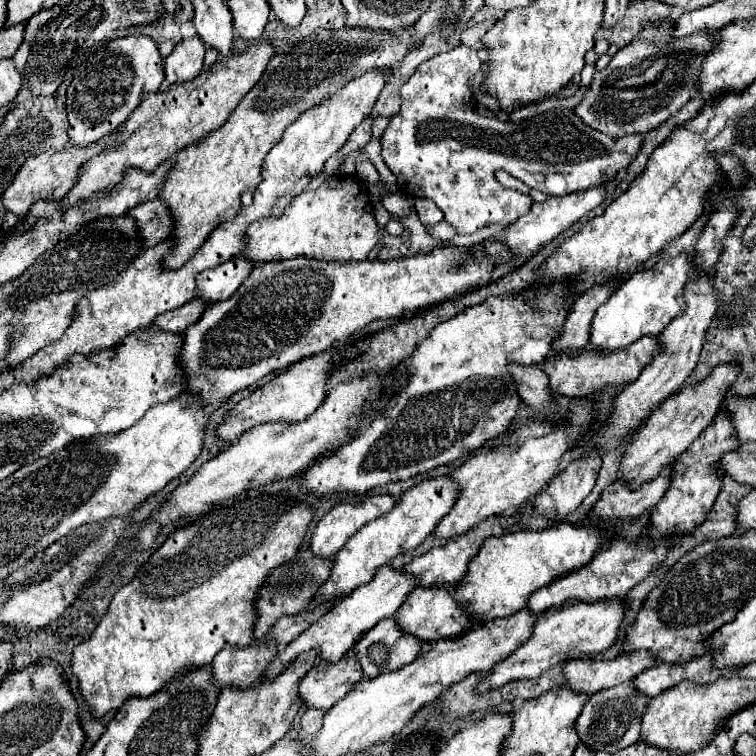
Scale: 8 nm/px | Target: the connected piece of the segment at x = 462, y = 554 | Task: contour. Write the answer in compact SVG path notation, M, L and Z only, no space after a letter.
M507 514L507 516L495 516L495 520L483 520L483 524L479 524L479 528L471 528L471 532L467 532L467 536L459 536L459 540L449 540L445 546L433 548L427 554L413 558L409 564L405 564L405 570L419 576L421 578L421 586L445 586L445 584L459 584L463 580L463 576L467 574L467 566L471 562L471 558L477 554L477 550L481 548L481 544L491 538L497 536L499 532L495 532L495 528L501 528L501 532L509 530L511 526L515 526L521 520L521 514Z

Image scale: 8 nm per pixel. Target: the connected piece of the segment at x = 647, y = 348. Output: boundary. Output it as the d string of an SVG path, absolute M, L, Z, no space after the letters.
M643 336L641 340L633 342L631 346L623 350L611 350L611 352L599 352L597 348L585 348L583 352L575 352L575 356L555 356L555 360L547 360L539 364L543 372L547 372L551 392L563 394L569 398L583 398L595 392L601 392L603 388L621 388L639 378L639 372L653 360L657 354L659 342L655 336Z

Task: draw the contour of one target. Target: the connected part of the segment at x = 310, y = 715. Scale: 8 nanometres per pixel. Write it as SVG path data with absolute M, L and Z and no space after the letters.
M317 708L305 710L305 714L301 718L301 734L305 738L313 738L317 734L317 730L323 726L323 716L325 716L325 710L317 710Z

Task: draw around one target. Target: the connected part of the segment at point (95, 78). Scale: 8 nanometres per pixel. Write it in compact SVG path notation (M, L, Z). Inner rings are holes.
M123 36L83 58L67 88L67 118L69 138L77 146L89 146L95 140L111 134L139 106L143 94L159 92L163 76L163 58L157 44L149 36Z

